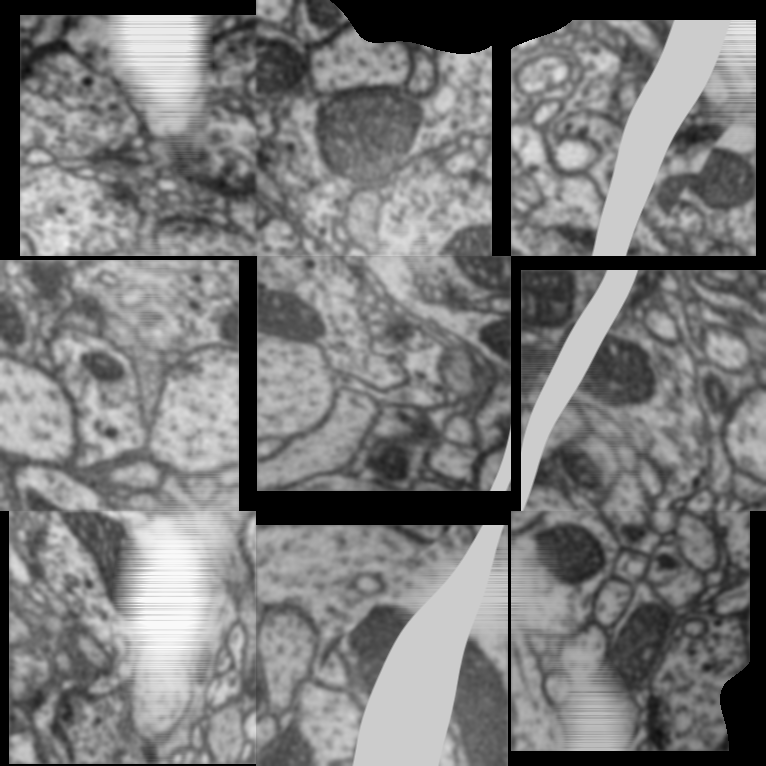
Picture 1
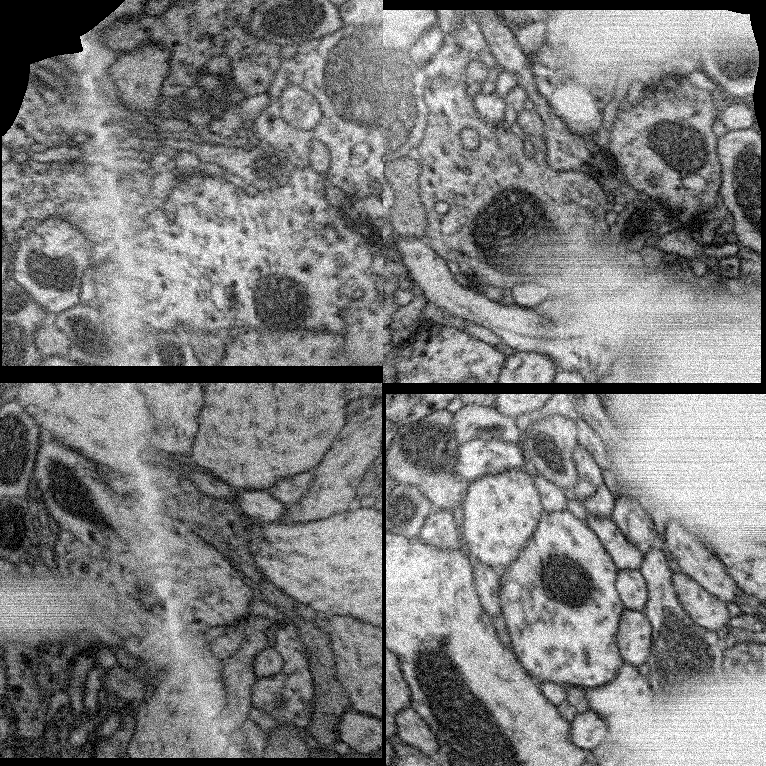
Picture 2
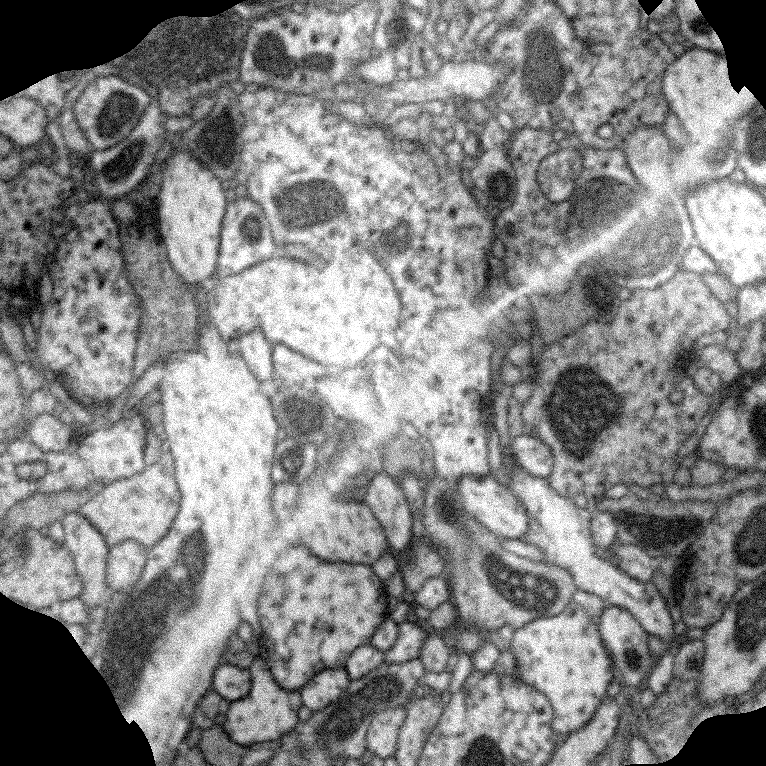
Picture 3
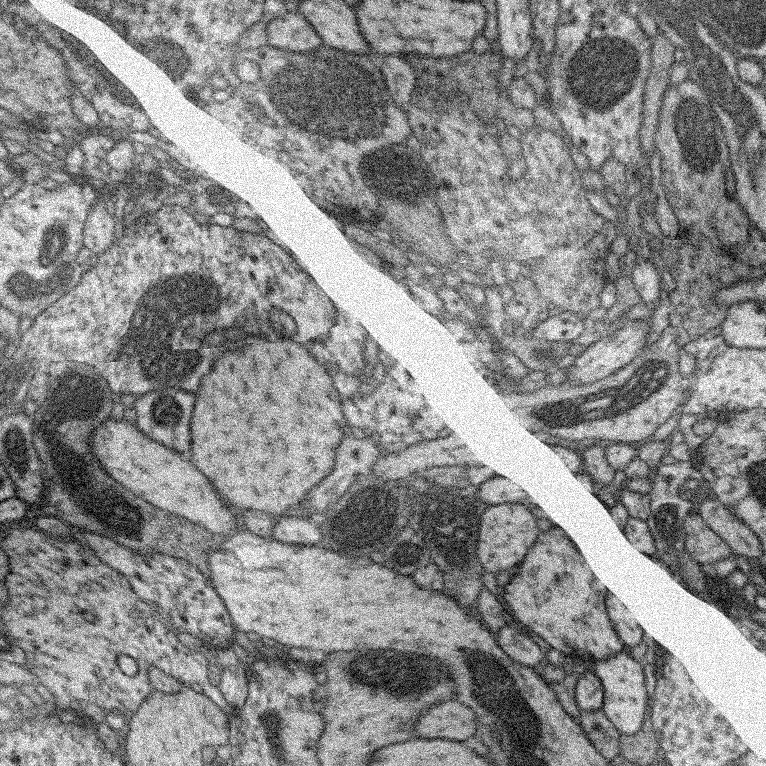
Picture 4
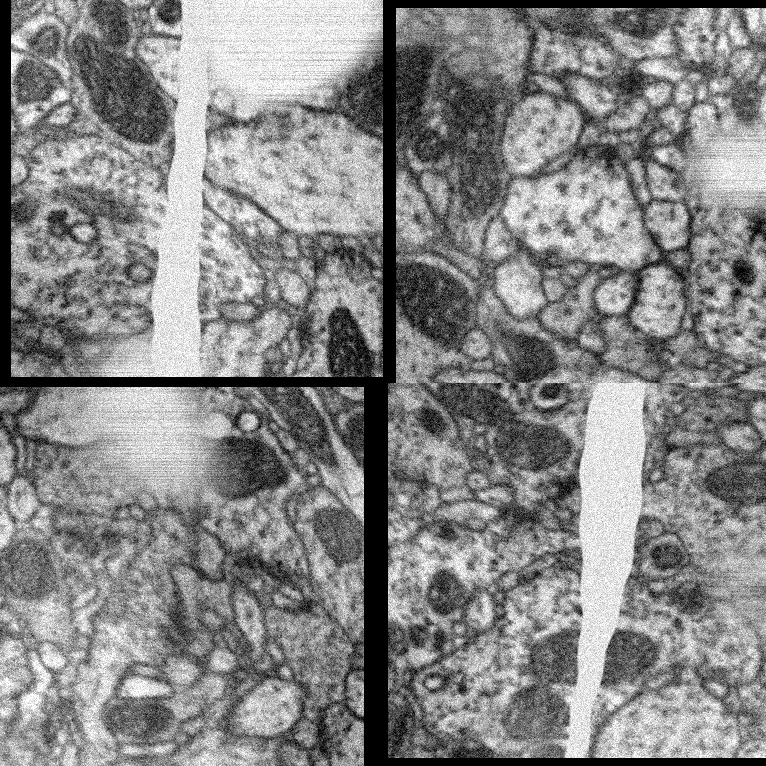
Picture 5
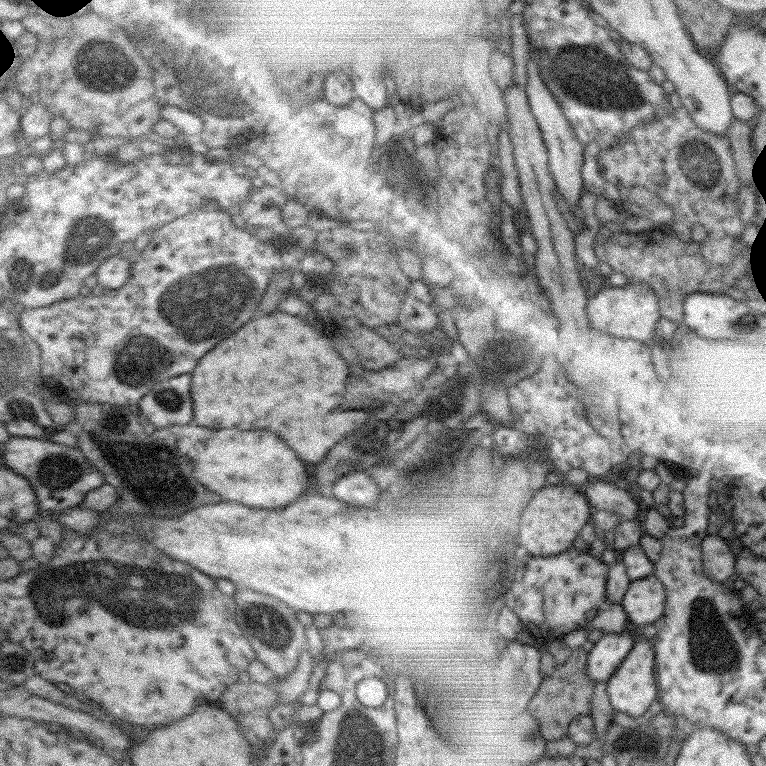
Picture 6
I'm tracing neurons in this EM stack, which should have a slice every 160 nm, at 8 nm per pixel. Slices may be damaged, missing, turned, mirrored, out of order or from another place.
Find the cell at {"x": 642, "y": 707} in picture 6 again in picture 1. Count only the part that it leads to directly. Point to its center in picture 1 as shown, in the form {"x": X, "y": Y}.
{"x": 585, "y": 655}

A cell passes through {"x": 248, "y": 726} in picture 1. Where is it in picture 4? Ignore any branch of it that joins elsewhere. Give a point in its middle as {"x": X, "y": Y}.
{"x": 446, "y": 759}

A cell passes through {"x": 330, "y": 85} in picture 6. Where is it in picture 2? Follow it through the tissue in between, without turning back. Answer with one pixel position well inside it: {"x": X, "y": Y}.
{"x": 297, "y": 14}

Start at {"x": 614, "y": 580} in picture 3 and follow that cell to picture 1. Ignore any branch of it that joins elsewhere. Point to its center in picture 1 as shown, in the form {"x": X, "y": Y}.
{"x": 648, "y": 389}

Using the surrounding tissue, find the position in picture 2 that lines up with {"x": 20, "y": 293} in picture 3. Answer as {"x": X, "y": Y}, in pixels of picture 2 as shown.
{"x": 123, "y": 642}

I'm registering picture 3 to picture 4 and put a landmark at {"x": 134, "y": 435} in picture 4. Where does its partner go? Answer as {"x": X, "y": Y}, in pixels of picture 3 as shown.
{"x": 216, "y": 219}

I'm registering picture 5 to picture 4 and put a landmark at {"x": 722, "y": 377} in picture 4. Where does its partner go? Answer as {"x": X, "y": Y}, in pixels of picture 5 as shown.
{"x": 349, "y": 765}

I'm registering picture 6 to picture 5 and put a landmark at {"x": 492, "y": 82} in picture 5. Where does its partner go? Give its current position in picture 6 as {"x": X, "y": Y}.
{"x": 517, "y": 470}

